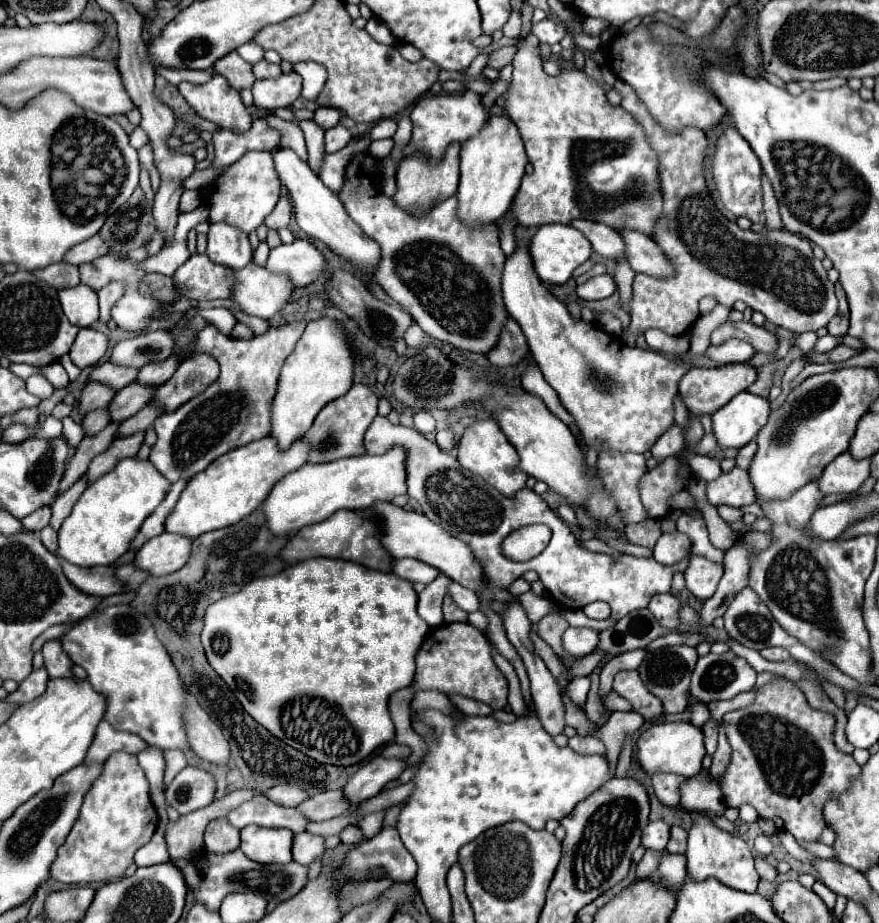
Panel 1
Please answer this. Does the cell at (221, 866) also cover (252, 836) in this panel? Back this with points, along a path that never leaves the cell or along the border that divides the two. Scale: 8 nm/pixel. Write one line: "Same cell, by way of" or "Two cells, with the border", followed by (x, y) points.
Two cells, with the border (239, 849), (248, 858), (251, 858), (251, 861), (256, 861), (259, 863), (287, 864), (288, 862), (291, 862), (293, 860)

